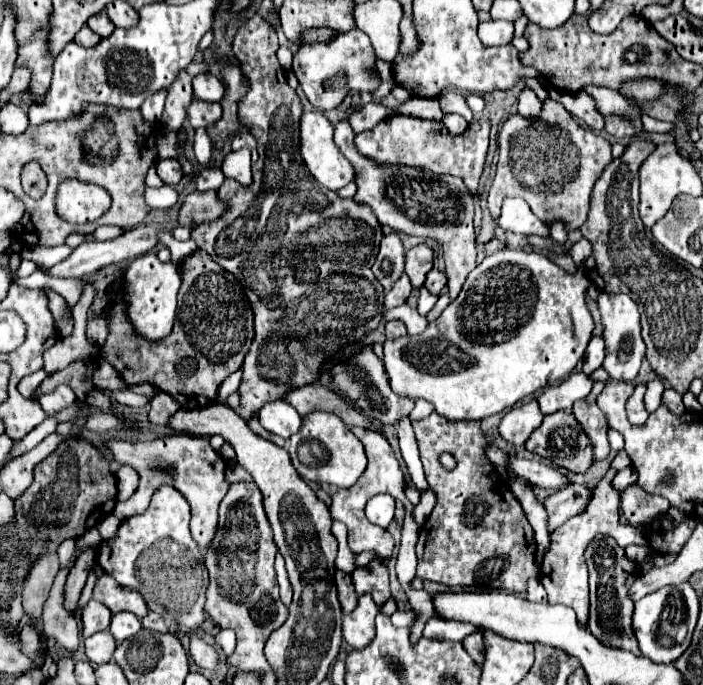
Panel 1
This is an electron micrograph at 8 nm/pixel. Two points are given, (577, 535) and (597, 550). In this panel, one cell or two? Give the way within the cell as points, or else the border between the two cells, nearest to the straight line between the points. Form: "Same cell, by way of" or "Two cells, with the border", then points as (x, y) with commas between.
Two cells, with the border (586, 628), (586, 623), (589, 619), (589, 573), (584, 551), (587, 544), (597, 534), (604, 534), (605, 536), (613, 537), (618, 545), (624, 549)

